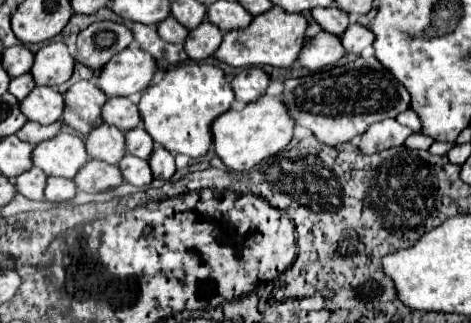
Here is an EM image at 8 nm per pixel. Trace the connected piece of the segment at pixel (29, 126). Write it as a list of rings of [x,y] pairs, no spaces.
[[[62,119],[60,121],[54,121],[52,125],[40,125],[40,123],[34,123],[34,121],[28,121],[20,131],[18,131],[18,137],[30,145],[36,145],[36,143],[42,143],[46,139],[52,139],[54,135],[58,135],[62,131],[64,123]]]

